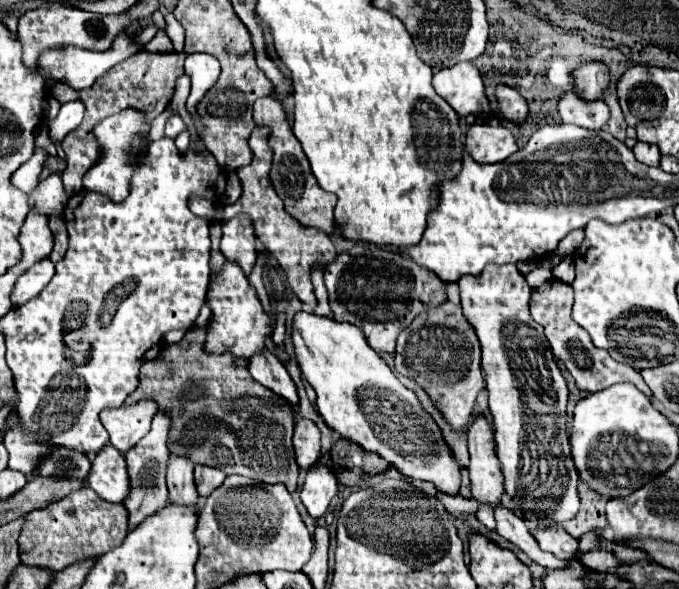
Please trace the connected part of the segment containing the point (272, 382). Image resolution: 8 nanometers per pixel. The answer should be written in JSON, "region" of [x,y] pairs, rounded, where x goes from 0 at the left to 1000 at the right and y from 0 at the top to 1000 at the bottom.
{"region":[[[395,593],[380,596],[368,610],[368,637],[383,654],[389,654],[398,664],[404,664],[406,671],[415,671],[418,677],[424,677],[433,691],[439,688],[439,667],[436,667],[433,647],[427,643],[415,613],[404,599],[398,599]]]}

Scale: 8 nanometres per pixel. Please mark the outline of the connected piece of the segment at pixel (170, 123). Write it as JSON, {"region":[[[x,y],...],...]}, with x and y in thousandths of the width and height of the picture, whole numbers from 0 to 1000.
{"region":[[[262,192],[250,195],[247,205],[244,205],[244,229],[256,236],[268,219],[271,219],[271,205],[268,205],[268,199],[265,199]]]}

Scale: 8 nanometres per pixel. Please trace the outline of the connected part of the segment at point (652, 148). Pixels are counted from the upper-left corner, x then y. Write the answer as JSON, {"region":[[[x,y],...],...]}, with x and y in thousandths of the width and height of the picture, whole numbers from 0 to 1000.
{"region":[[[937,243],[934,246],[934,263],[943,277],[948,280],[969,280],[972,277],[972,253],[966,246],[957,246],[957,243]]]}

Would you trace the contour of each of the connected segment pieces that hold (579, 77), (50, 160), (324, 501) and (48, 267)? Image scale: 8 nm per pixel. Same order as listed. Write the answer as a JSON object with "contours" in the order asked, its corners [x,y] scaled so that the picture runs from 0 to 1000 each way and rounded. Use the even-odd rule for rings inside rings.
{"contours":[[[[863,104],[842,121],[842,154],[860,175],[875,175],[898,144],[898,117],[887,104]]],[[[71,263],[68,273],[65,273],[65,284],[62,284],[62,294],[59,294],[59,304],[68,304],[71,297],[77,294],[88,294],[97,287],[97,273],[91,273],[88,267],[80,267],[80,263]]],[[[468,786],[451,796],[451,817],[448,817],[442,847],[462,881],[471,881],[480,871],[495,837],[498,837],[498,813],[489,793]]],[[[74,440],[44,453],[41,463],[32,474],[27,474],[18,494],[18,518],[32,518],[41,508],[53,504],[62,494],[62,487],[77,474],[77,467],[80,467],[80,447]]]]}

